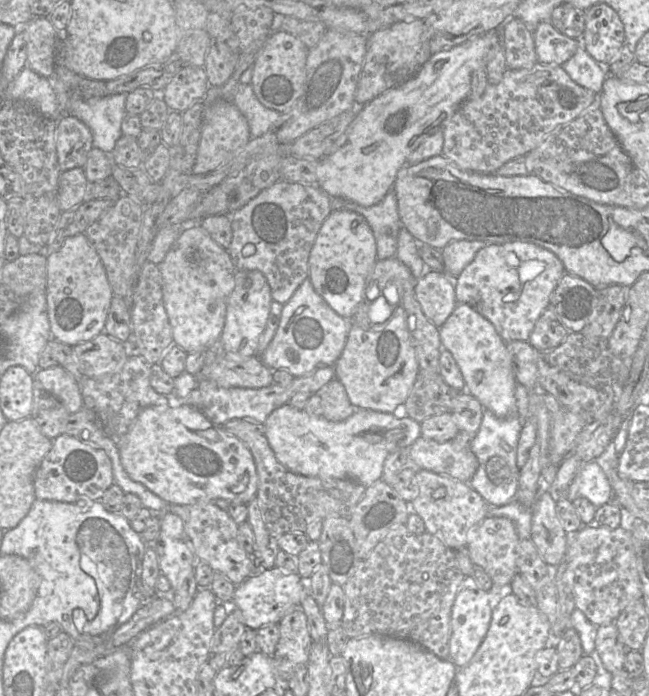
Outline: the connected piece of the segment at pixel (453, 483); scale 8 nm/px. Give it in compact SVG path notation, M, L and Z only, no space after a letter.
M416 469L418 496L410 503L410 510L419 515L426 532L440 538L449 548L464 547L472 528L488 516L489 504L470 485L447 475Z

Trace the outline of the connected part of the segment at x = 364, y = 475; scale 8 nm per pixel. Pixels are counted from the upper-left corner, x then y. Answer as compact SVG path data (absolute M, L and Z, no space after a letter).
M285 404L274 410L266 419L265 433L277 460L289 471L307 477L322 479L350 479L369 487L380 480L384 461L392 452L409 448L420 436L420 423L405 416L397 418L393 413L369 409L355 409L353 414L343 421L333 422L322 415L309 415L304 409Z

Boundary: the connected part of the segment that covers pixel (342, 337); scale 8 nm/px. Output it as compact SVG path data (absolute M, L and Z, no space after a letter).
M309 278L297 288L283 305L279 326L266 350L258 356L272 370L285 369L294 377L302 376L320 367L334 366L347 341L350 321L338 315L315 291Z

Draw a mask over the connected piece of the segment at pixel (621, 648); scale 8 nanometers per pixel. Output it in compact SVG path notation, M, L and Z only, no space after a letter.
M615 622L597 627L595 648L604 668L609 673L624 669L627 648Z

